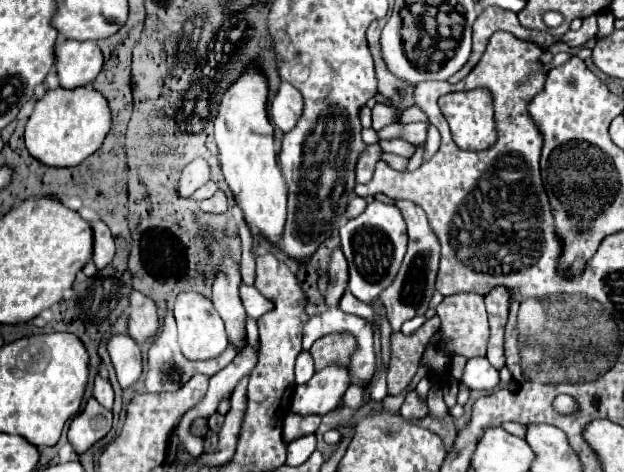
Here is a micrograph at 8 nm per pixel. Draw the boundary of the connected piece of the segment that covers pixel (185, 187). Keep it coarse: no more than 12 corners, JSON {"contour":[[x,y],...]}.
{"contour":[[196,158],[180,176],[180,196],[192,196],[210,180],[210,164]]}

